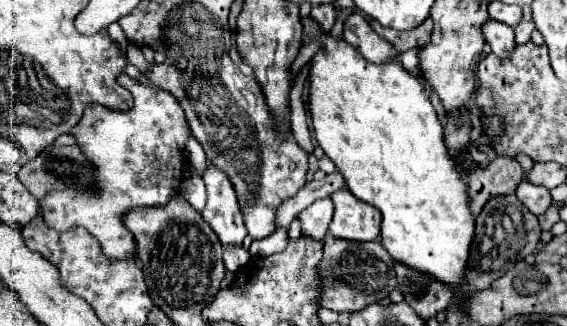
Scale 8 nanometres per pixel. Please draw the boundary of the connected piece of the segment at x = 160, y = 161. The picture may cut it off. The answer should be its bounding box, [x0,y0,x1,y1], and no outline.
[39,73,189,260]

